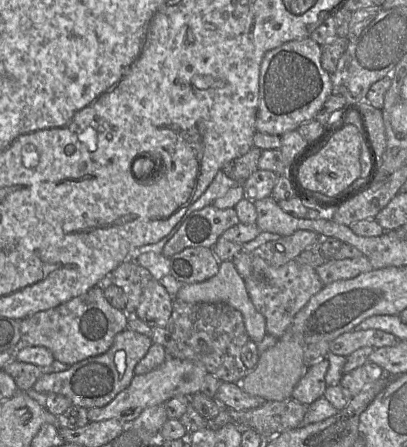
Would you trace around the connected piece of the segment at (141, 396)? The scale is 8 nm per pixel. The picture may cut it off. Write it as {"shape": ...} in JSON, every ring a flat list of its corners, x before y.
{"shape":[[167,355,158,368,142,375,134,375,130,385,121,391,111,402,103,407,90,408,87,411,89,422,117,419,131,423,148,407,165,404,177,395,193,396,200,392,208,371,199,361,182,360]]}

